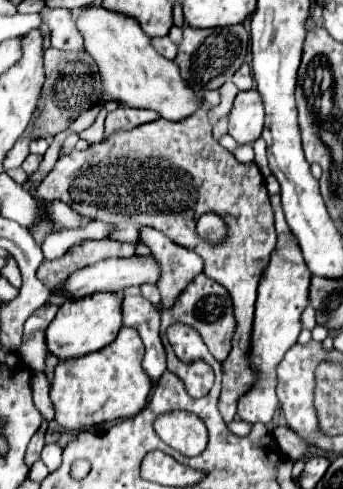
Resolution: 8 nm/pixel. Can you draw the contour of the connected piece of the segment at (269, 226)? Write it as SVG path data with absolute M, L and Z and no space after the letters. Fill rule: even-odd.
M200 109L194 113L194 117L188 117L186 121L172 123L172 121L150 121L144 125L138 125L134 129L118 129L110 137L102 139L100 143L90 145L86 151L72 151L68 155L62 155L54 169L48 173L48 177L40 183L36 197L42 197L44 201L60 199L68 203L72 209L76 209L82 215L92 217L94 221L112 223L118 227L124 225L148 225L158 231L162 231L168 239L172 239L176 245L182 245L194 253L198 253L204 259L204 275L220 283L232 297L234 305L234 317L236 317L236 331L232 335L232 349L228 353L228 359L222 363L222 393L218 401L218 409L224 417L224 421L232 421L236 415L236 405L242 395L246 395L252 385L258 381L258 371L252 365L250 357L250 333L254 325L254 303L256 303L256 289L262 271L268 265L268 257L276 245L276 233L274 233L274 213L270 205L270 195L266 189L266 181L262 181L262 173L256 167L256 163L240 163L228 149L224 149L214 137L212 127L206 117L206 109ZM208 209L218 209L220 215L224 215L224 221L228 225L228 241L222 247L212 247L196 237L196 221L202 213Z

